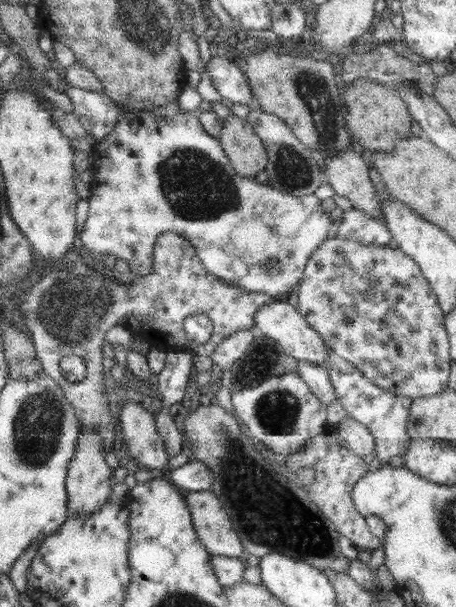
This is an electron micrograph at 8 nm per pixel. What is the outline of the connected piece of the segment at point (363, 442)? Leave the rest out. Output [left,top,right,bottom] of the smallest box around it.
[337,418,376,459]

